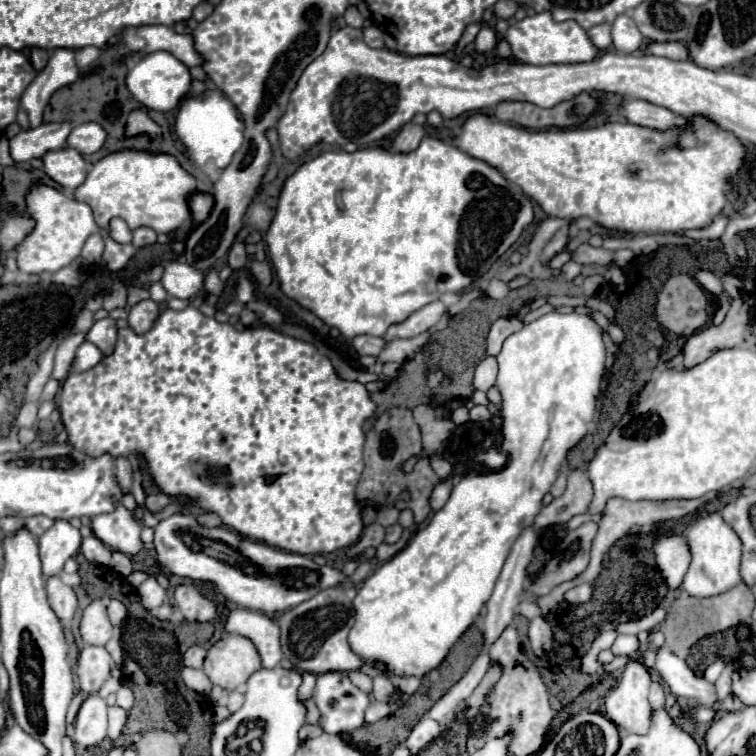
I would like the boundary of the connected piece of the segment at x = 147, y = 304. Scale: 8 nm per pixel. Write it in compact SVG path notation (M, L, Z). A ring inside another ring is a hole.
M152 299L140 301L138 305L134 305L128 313L128 325L136 331L136 333L146 333L152 323L156 321L156 317L160 315L160 305Z

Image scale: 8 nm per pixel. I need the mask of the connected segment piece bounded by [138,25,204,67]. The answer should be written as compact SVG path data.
M142 25L138 29L138 37L142 37L146 41L146 47L140 49L140 53L138 53L140 57L154 53L154 51L168 51L188 67L196 67L196 65L204 63L204 61L200 61L200 55L196 53L196 49L192 45L192 35L176 33L174 27Z

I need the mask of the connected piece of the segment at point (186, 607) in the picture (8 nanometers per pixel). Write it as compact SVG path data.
M182 583L176 587L174 601L186 621L206 623L216 617L216 601L208 599L194 583Z

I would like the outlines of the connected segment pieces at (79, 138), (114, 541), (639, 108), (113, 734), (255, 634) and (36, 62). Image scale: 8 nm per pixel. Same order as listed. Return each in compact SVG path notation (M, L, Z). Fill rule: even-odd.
M84 123L72 129L66 147L74 147L78 153L96 153L106 139L106 131L96 123Z
M120 503L112 513L92 517L92 531L104 543L110 545L114 551L122 551L126 555L136 555L142 549L140 541L140 527L132 523L128 509Z
M624 101L622 113L630 123L646 125L652 129L674 129L676 125L688 125L688 119L664 109L660 105L652 105L650 101Z
M112 705L108 707L108 737L114 741L114 739L120 739L122 737L122 727L126 723L126 711L118 705Z
M234 609L230 611L224 629L228 633L238 633L248 639L252 639L260 651L262 665L264 667L276 667L282 659L282 649L280 649L280 629L276 621L270 617L252 611L252 609ZM248 611L248 613L240 613Z
M30 49L30 61L36 67L36 71L40 71L46 65L48 57L50 57L48 49Z

